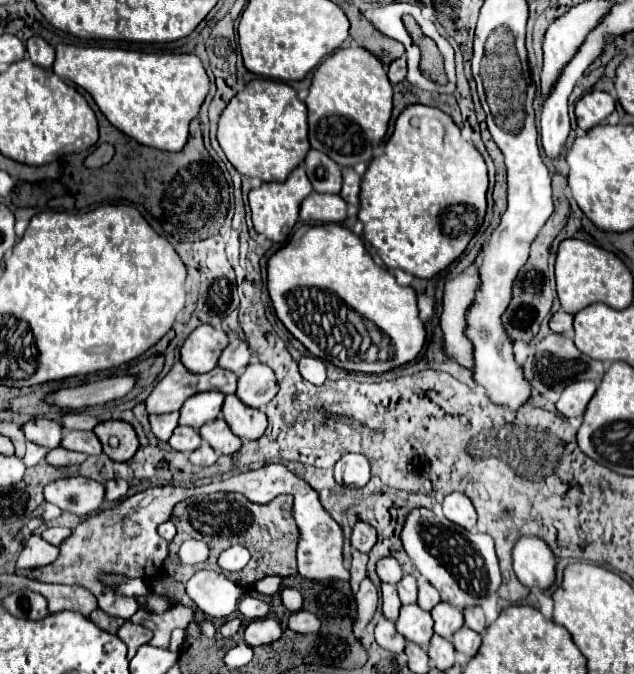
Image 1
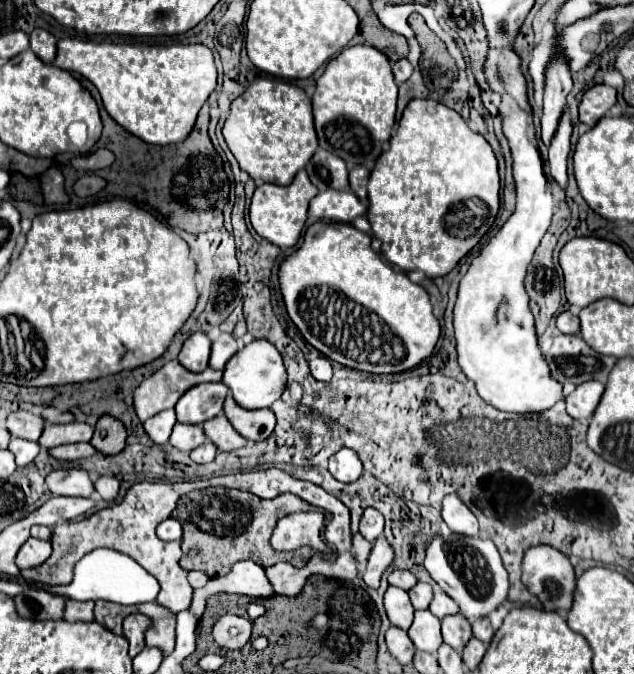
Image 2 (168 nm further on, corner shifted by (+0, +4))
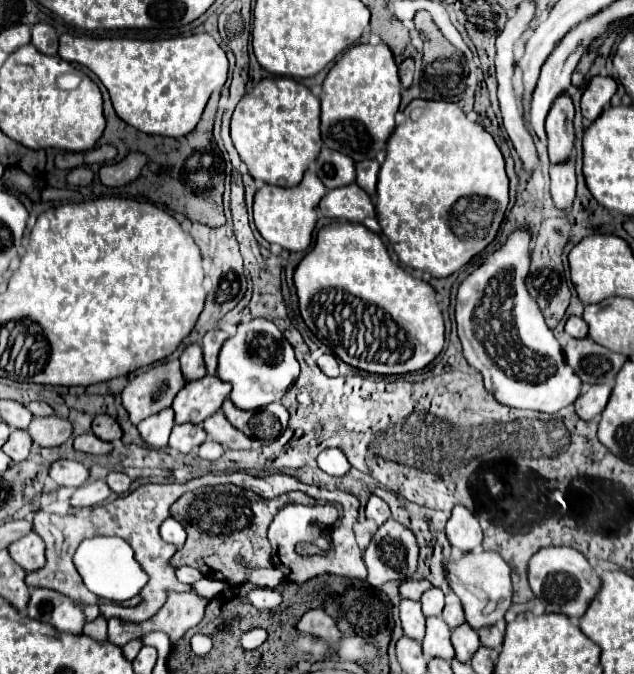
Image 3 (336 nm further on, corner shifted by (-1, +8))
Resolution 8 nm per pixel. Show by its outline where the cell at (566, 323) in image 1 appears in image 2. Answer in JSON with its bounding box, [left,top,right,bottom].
[557,311,579,335]

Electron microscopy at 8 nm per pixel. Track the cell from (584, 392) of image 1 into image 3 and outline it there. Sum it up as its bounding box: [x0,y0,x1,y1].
[574,387,612,421]

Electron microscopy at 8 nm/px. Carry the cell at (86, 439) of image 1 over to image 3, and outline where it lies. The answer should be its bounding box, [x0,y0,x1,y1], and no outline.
[28,415,72,447]

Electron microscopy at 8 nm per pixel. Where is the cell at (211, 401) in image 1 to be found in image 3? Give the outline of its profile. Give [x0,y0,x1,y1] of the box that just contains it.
[172,377,230,423]

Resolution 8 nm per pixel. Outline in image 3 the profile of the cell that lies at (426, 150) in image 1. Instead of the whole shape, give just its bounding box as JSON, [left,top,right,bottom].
[376,99,508,277]

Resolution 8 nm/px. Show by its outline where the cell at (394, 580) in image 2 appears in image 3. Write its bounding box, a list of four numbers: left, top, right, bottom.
[400,579,432,601]

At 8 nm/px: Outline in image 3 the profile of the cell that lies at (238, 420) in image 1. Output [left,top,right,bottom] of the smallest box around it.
[222,399,254,437]

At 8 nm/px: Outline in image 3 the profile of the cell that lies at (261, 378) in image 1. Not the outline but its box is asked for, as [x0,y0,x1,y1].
[218,319,298,409]

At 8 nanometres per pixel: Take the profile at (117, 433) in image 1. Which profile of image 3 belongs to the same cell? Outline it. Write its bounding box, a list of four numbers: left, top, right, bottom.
[92,415,122,443]

